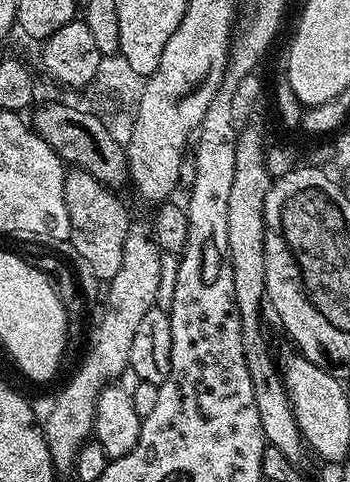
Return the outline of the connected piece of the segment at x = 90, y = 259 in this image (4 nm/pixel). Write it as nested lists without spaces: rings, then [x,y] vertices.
[[[73,168],[65,175],[63,200],[67,200],[67,216],[71,220],[69,242],[101,284],[108,284],[123,265],[123,244],[131,229],[129,214],[116,196],[86,170]]]

